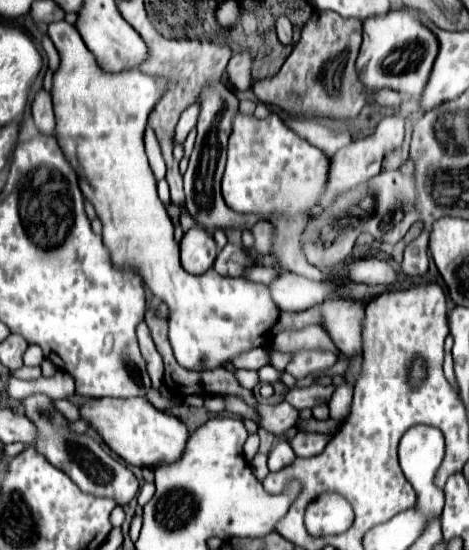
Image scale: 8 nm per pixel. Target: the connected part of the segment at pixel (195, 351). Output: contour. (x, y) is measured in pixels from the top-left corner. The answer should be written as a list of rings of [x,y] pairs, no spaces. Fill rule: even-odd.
[[[51,22],[47,30],[49,38],[53,40],[55,48],[61,54],[61,66],[53,76],[53,108],[55,108],[55,120],[57,120],[57,142],[61,150],[65,152],[67,160],[75,168],[79,176],[87,178],[89,188],[81,188],[83,194],[93,202],[101,222],[103,222],[103,242],[111,250],[113,262],[123,268],[137,268],[143,284],[151,288],[151,292],[163,300],[169,306],[169,342],[173,346],[175,358],[181,366],[189,370],[207,370],[223,366],[225,362],[231,362],[233,356],[257,348],[267,346],[275,338],[277,332],[283,328],[303,328],[307,324],[321,324],[335,346],[345,352],[347,356],[355,356],[361,352],[361,322],[365,306],[355,300],[325,300],[319,306],[313,306],[305,312],[291,314],[281,312],[267,288],[263,284],[253,284],[245,278],[225,278],[219,276],[213,268],[207,274],[193,276],[183,270],[179,262],[179,244],[173,238],[173,222],[157,198],[157,186],[151,172],[151,166],[147,164],[145,148],[143,148],[143,132],[149,112],[157,106],[157,102],[163,98],[163,94],[169,88],[169,80],[161,76],[149,76],[141,70],[125,70],[121,74],[107,74],[103,72],[93,54],[83,44],[79,32],[75,26],[61,22]]]

